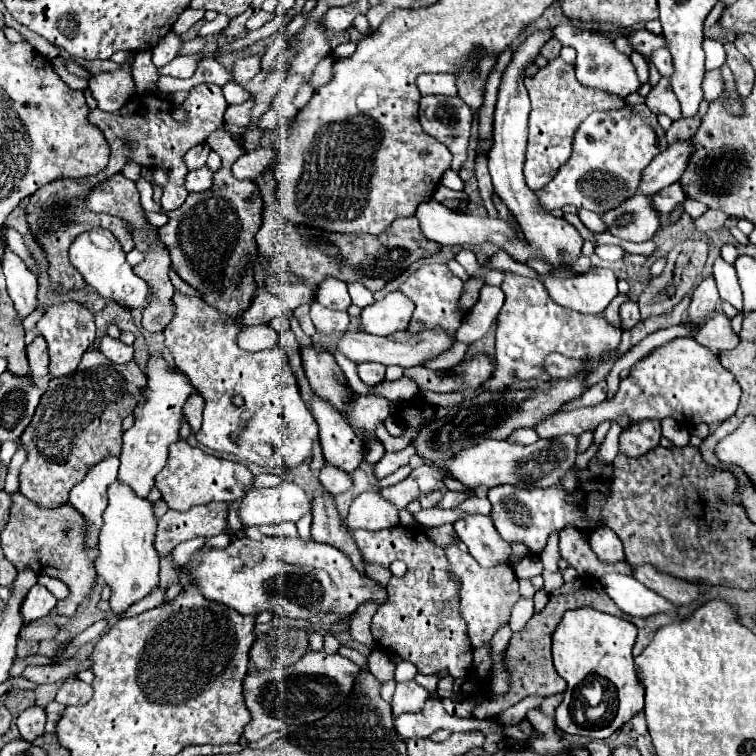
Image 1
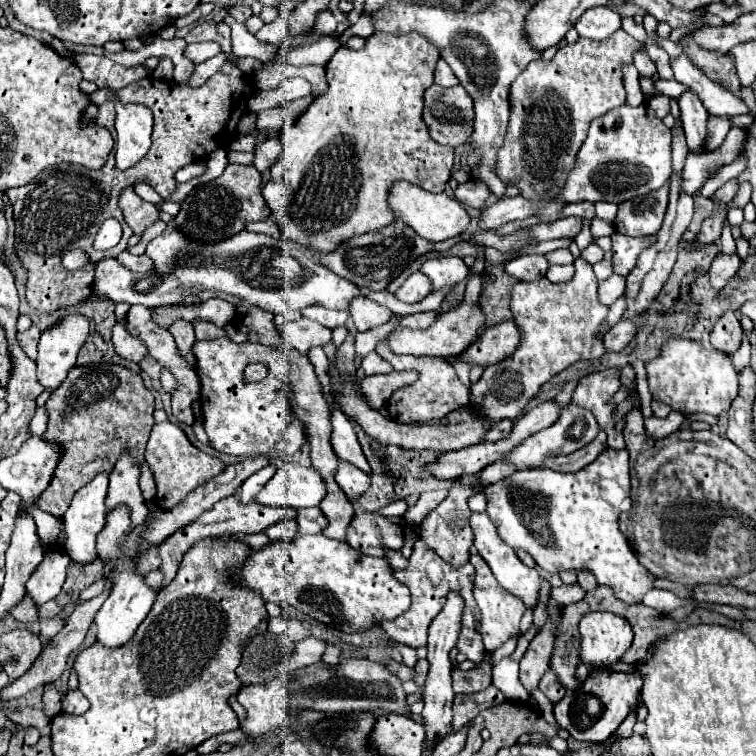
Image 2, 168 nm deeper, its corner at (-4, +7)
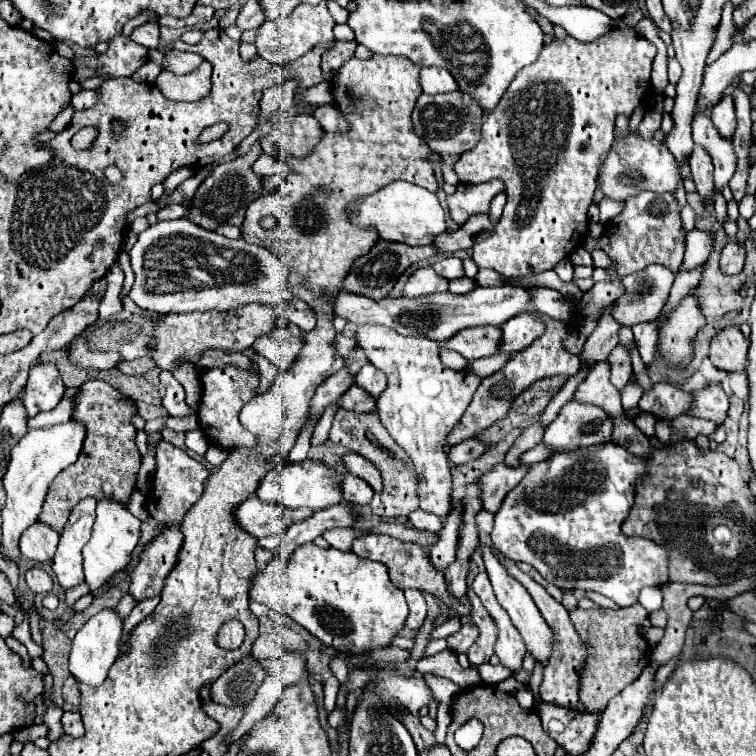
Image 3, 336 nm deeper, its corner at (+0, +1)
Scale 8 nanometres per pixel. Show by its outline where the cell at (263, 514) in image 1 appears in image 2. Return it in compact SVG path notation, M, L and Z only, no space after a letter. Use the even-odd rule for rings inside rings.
M285 463L257 493L255 503L265 507L317 507L325 497L323 479L313 467Z

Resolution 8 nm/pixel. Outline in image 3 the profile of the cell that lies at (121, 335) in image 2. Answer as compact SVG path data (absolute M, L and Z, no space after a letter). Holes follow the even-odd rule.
M137 359L135 363L121 363L117 369L125 375L145 375L147 371L155 369L155 361L153 359Z

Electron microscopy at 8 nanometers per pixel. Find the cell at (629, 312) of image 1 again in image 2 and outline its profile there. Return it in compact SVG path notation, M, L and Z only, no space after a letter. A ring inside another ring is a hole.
M621 319L603 337L607 351L621 351L623 345L627 345L627 341L631 341L631 337L635 337L635 331L637 331L637 327L631 319Z

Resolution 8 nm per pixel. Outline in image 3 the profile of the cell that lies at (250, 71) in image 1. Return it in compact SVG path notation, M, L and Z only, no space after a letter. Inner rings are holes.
M203 61L187 75L161 71L153 85L171 101L201 101L211 89L211 65Z

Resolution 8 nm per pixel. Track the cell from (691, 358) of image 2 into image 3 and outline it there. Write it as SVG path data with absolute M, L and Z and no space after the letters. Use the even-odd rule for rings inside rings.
M711 383L709 389L693 393L693 407L689 413L717 421L717 425L721 425L723 419L727 417L727 409L729 397L723 393L719 383Z

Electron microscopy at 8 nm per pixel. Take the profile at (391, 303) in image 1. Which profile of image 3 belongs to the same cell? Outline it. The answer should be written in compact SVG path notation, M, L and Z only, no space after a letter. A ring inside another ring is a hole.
M423 267L417 269L407 285L405 285L405 295L407 297L419 297L419 295L429 295L435 291L447 291L449 281L445 277L441 277L439 273L435 273L433 267Z

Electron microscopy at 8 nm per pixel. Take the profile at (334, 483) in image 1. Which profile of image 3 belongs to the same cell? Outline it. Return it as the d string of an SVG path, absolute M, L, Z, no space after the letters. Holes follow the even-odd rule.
M347 473L343 477L343 499L347 503L357 503L357 505L369 505L373 497L373 489L369 483L365 483L361 477Z

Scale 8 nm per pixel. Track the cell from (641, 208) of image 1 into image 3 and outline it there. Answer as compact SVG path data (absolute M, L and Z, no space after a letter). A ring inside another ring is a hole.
M641 191L639 195L625 201L625 209L615 219L611 219L611 223L605 223L603 235L599 239L593 239L593 237L587 239L585 249L605 251L615 263L615 269L621 277L641 271L651 263L661 263L669 267L673 273L677 273L683 263L685 237L687 237L687 231L683 229L681 209L675 197L671 193L659 195L653 191Z

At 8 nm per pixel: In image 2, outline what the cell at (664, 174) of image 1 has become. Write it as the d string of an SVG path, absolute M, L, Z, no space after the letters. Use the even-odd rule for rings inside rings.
M711 115L707 121L707 139L705 139L703 153L713 153L723 143L729 129L731 129L731 123L727 117L713 117Z

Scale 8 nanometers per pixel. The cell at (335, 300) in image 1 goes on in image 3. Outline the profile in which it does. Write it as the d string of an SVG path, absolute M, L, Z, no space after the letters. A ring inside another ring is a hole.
M359 327L357 337L359 337L359 347L365 351L367 359L369 359L379 371L383 371L383 373L387 375L387 389L383 391L383 395L381 395L379 401L377 401L377 411L379 411L379 417L381 417L383 425L387 427L389 435L391 435L391 437L393 437L393 439L395 439L395 441L407 451L407 455L413 459L413 465L415 465L415 471L417 471L417 491L419 491L417 495L419 495L419 507L421 507L423 511L427 511L427 513L437 515L441 521L445 521L445 517L449 515L451 505L453 505L453 501L451 501L451 473L449 473L449 463L447 463L447 447L443 445L443 443L445 443L445 435L455 427L455 423L457 423L457 421L461 419L461 415L465 413L465 409L467 409L467 405L471 403L471 397L473 397L475 389L479 387L481 379L473 373L473 367L471 367L469 363L467 363L463 369L449 369L449 367L445 367L445 365L441 363L441 359L439 359L439 343L435 343L435 341L395 335L395 331L387 331L387 327Z

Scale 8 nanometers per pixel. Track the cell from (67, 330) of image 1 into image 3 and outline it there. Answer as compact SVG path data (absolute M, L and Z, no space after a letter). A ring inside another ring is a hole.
M39 363L31 369L25 393L23 393L23 407L27 413L27 419L35 417L37 413L51 411L61 401L65 393L61 375L55 365L51 363Z

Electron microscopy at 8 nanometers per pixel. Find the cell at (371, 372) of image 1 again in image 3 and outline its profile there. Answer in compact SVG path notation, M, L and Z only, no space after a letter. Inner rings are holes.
M367 363L367 365L363 365L363 369L357 373L355 383L357 383L359 387L363 387L363 391L367 391L373 399L377 399L377 397L385 391L385 387L387 387L387 377L385 377L379 369L375 369L371 363Z

